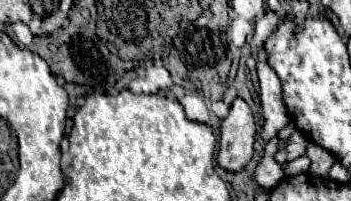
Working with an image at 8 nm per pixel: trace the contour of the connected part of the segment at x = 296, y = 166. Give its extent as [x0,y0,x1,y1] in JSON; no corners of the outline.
[285,156,311,176]

